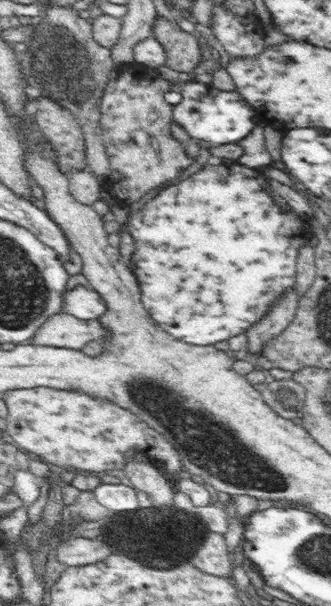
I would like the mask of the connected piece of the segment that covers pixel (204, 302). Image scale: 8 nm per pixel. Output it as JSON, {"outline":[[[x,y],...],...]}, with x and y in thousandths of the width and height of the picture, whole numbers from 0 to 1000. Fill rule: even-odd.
{"outline":[[[686,267],[668,272],[625,271],[613,276],[613,281],[589,284],[565,297],[480,314],[468,327],[456,327],[450,333],[432,337],[423,347],[396,353],[381,380],[405,396],[408,413],[396,422],[396,436],[405,437],[402,452],[408,452],[426,480],[426,497],[432,497],[432,505],[450,521],[474,535],[486,535],[486,541],[498,548],[523,553],[532,559],[589,571],[644,569],[653,564],[668,564],[668,561],[692,561],[698,554],[743,548],[755,538],[779,533],[804,520],[828,495],[888,472],[903,408],[931,403],[934,393],[946,389],[946,381],[924,368],[924,361],[900,356],[888,347],[855,350],[843,345],[813,317],[804,317],[810,309],[804,295],[792,282],[740,272],[704,272]]]}

